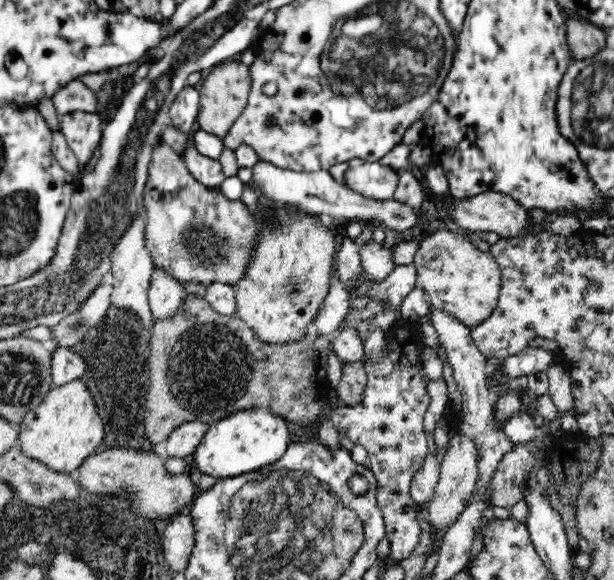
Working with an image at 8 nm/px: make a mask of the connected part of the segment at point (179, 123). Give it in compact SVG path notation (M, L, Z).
M187 85L171 103L169 120L182 133L196 129L196 118L200 108L200 94L194 86Z

